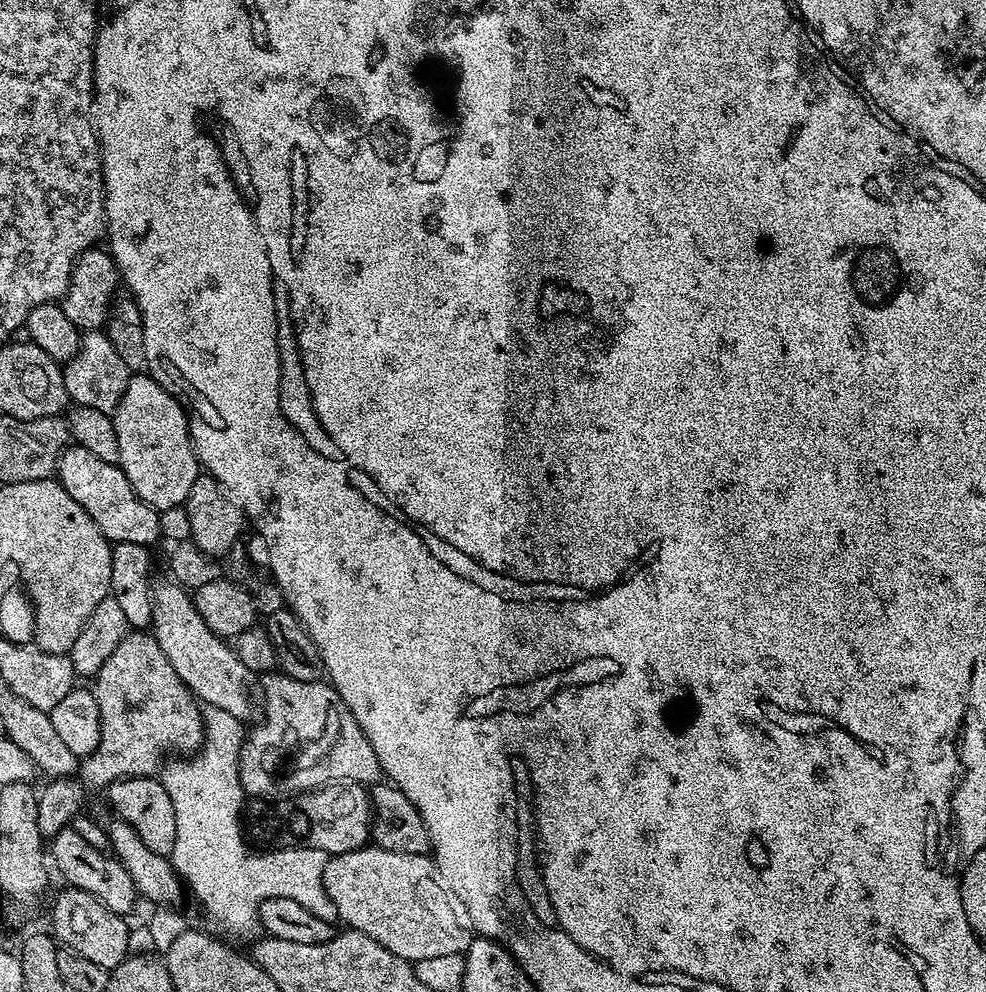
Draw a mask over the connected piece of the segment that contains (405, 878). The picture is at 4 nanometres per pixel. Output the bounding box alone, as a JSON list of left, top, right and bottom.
[324,846,473,962]

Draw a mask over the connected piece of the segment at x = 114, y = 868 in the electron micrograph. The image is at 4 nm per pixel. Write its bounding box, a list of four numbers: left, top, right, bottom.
[50,826,138,917]

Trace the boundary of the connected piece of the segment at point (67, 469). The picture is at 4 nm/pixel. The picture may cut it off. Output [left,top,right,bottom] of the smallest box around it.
[54,442,161,546]

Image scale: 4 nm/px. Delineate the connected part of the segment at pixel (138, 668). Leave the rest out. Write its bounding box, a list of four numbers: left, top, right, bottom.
[78,631,204,790]

